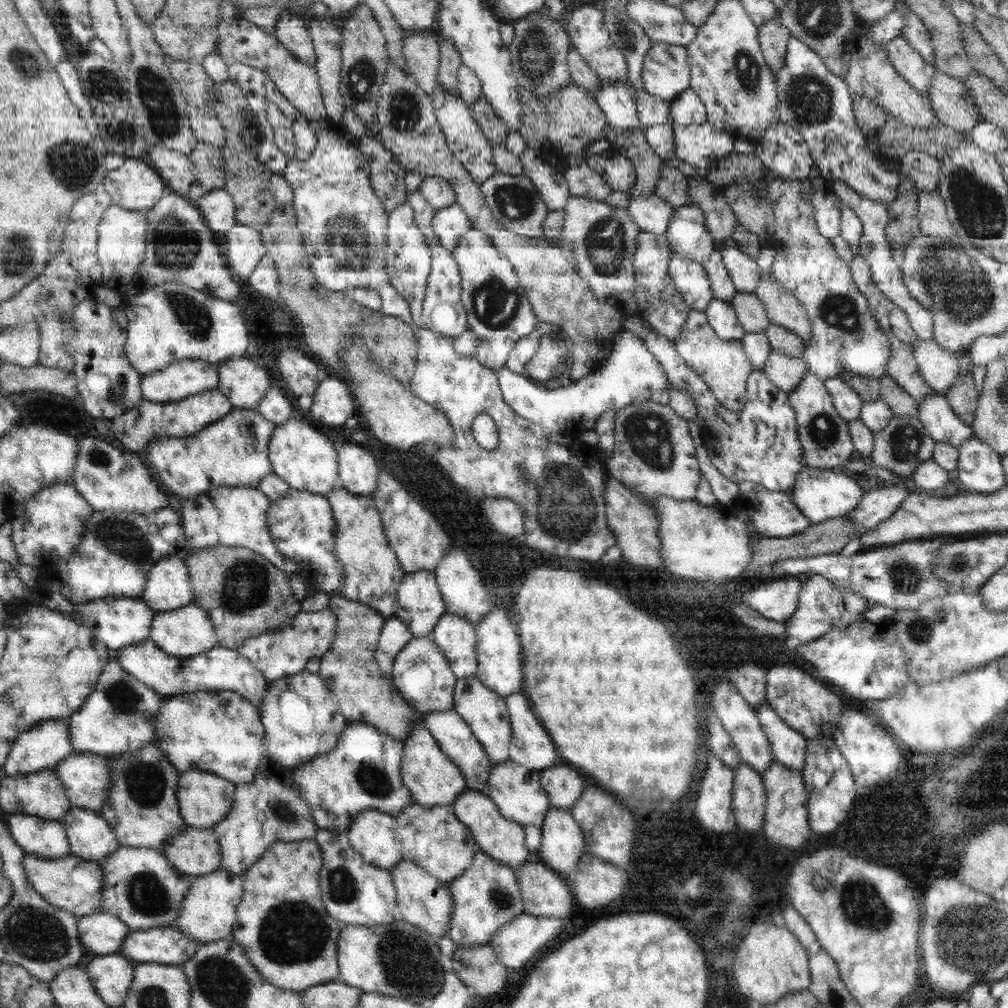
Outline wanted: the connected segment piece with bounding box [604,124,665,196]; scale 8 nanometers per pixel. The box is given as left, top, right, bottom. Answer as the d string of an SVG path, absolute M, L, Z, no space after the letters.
M608 124L604 139L608 140L622 156L629 158L633 164L637 179L628 193L633 196L648 196L654 193L665 162L647 143L643 129L617 132L616 128Z

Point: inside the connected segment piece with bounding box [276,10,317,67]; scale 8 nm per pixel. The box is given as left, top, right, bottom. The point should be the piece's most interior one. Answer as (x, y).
(291, 31)

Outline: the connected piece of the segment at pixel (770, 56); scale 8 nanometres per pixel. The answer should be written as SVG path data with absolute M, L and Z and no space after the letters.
M778 14L758 27L758 39L766 64L773 73L777 73L785 63L787 42L790 32L781 24Z

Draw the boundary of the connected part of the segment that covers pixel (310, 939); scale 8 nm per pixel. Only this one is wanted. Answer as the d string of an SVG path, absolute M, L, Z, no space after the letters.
M312 839L278 841L270 845L258 862L241 874L243 895L236 909L232 939L240 945L262 978L278 988L300 992L318 984L339 980L337 942L342 924L328 914L321 899L319 872L322 863L322 851Z

